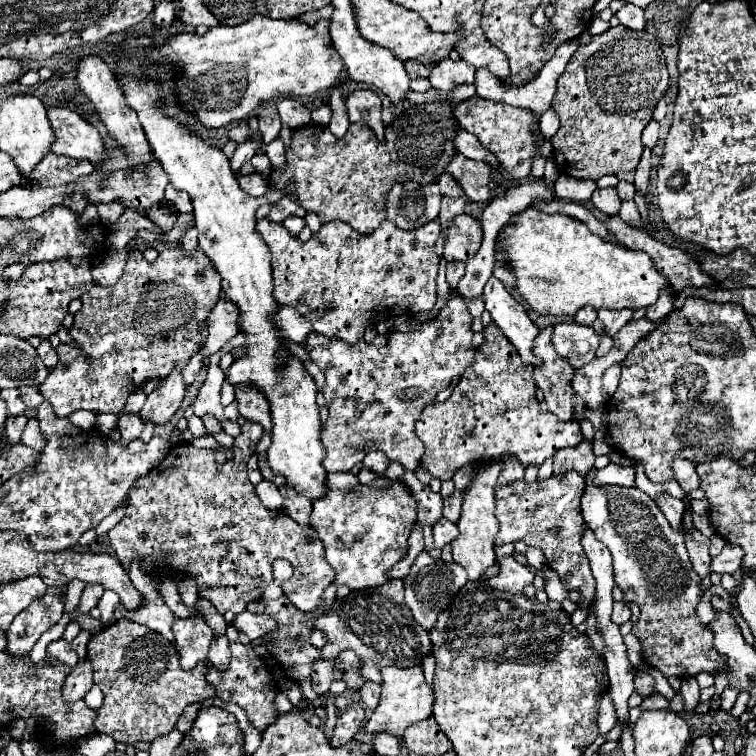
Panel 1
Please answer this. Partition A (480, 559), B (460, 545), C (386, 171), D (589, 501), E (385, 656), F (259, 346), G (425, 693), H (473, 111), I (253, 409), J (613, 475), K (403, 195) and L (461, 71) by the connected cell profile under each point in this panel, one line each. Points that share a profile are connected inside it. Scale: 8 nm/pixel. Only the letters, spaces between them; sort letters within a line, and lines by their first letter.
A B
C
D
E
F
G
H
I
J
K
L

